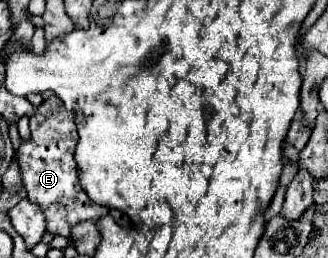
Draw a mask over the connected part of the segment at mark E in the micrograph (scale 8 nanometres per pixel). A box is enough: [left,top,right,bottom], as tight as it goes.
[18,95,110,237]

